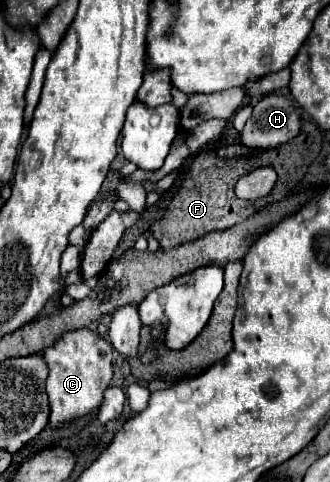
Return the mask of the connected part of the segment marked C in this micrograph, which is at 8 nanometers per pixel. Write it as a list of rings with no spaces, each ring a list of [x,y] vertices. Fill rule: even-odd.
[[[82,328],[68,332],[52,348],[44,350],[44,360],[50,368],[46,378],[46,392],[50,402],[50,428],[62,428],[72,420],[90,414],[102,402],[104,390],[112,380],[112,346],[104,342],[96,332]]]

